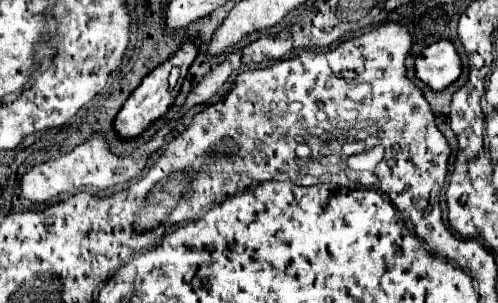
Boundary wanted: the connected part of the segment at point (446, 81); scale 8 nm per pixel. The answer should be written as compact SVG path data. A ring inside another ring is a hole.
M450 41L432 43L416 57L416 75L434 91L446 89L460 77L460 73L462 61Z

